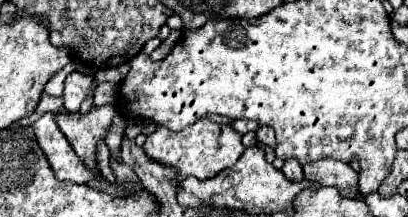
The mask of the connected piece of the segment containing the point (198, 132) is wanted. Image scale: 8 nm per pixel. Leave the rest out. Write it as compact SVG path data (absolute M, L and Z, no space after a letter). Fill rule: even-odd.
M200 118L198 122L186 126L184 130L172 132L164 126L158 126L144 142L144 152L148 158L174 168L176 170L176 182L180 184L188 176L196 176L198 180L208 180L216 176L220 170L232 166L244 152L244 146L240 142L240 134L230 124L216 124L208 118Z

